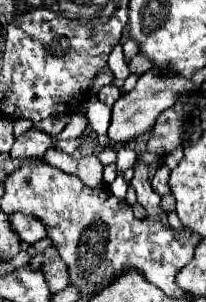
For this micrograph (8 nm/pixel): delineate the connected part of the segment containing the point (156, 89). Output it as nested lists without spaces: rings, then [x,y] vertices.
[[[155,69],[143,73],[137,79],[137,85],[129,91],[123,93],[115,103],[113,103],[113,113],[111,113],[111,125],[107,131],[107,137],[113,143],[131,143],[137,137],[149,133],[155,125],[155,119],[159,117],[159,113],[163,113],[165,109],[173,107],[177,93],[185,93],[187,87],[187,79],[179,76],[159,75]]]

